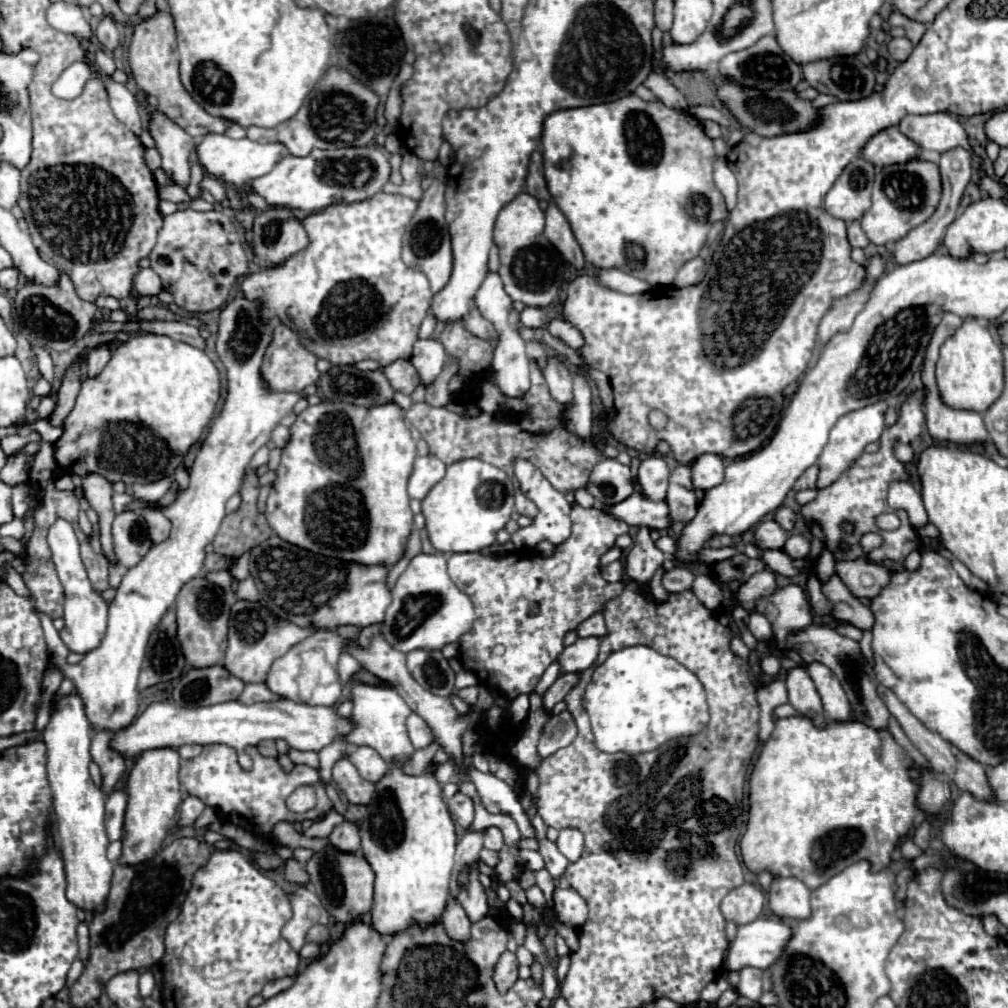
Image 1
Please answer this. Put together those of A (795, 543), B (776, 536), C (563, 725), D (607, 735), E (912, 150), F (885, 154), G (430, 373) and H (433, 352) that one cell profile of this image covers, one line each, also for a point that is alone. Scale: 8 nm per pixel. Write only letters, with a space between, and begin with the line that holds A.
A
B
C
D
E F
G H

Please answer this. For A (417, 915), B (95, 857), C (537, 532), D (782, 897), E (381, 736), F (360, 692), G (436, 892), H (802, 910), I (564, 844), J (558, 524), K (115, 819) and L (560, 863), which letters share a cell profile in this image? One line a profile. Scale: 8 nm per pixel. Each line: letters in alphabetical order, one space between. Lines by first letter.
A G
B
C J
D H
E F
I
K
L

